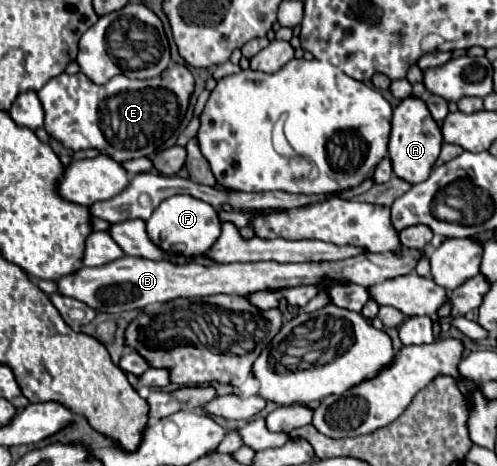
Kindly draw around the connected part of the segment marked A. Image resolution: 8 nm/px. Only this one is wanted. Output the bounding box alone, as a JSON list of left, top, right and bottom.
[389,97,443,185]

